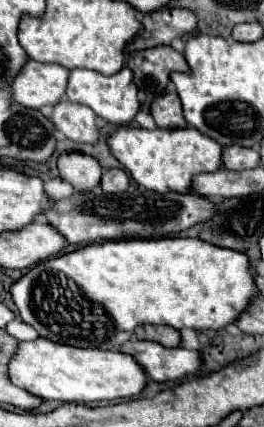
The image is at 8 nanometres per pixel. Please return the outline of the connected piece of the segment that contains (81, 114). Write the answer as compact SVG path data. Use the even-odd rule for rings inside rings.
M62 100L54 106L50 120L54 126L64 132L66 138L74 142L90 142L94 144L98 140L98 128L96 128L96 114L88 110L88 106L80 106L68 100Z

